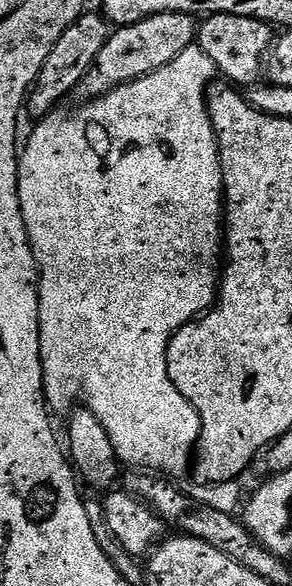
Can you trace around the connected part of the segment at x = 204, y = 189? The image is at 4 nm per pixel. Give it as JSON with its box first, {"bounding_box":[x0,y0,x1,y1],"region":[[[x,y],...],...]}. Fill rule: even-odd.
{"bounding_box":[18,44,224,480],"region":[[[194,44],[190,48],[186,48],[186,52],[182,52],[182,56],[178,56],[178,60],[170,60],[170,64],[166,64],[166,68],[158,68],[158,72],[150,72],[145,78],[128,82],[124,86],[116,86],[109,94],[85,101],[83,103],[84,110],[76,110],[73,114],[66,115],[65,118],[60,115],[60,112],[53,112],[48,117],[39,119],[35,123],[36,127],[33,128],[32,135],[28,138],[28,143],[25,146],[23,143],[22,149],[18,154],[18,161],[20,163],[18,168],[18,196],[20,197],[20,207],[22,208],[22,220],[26,224],[28,239],[36,257],[36,268],[40,283],[40,359],[44,369],[44,397],[53,411],[62,409],[64,402],[72,402],[75,398],[84,397],[83,405],[90,412],[94,412],[94,416],[98,416],[102,428],[106,428],[106,432],[112,437],[117,458],[120,459],[125,467],[130,466],[128,468],[135,468],[140,472],[151,472],[157,476],[167,476],[172,480],[179,480],[178,478],[182,477],[183,474],[187,475],[189,473],[196,443],[200,441],[200,414],[189,404],[186,396],[182,396],[182,392],[178,392],[178,388],[174,388],[174,384],[170,380],[168,365],[166,364],[168,345],[170,340],[183,326],[188,322],[196,321],[197,318],[207,314],[216,305],[218,297],[218,271],[222,266],[222,247],[224,246],[224,181],[222,180],[220,149],[216,143],[216,133],[208,115],[208,104],[206,101],[208,88],[217,81],[217,78],[218,73],[214,62],[210,60],[206,52],[200,50],[199,46]],[[95,118],[100,118],[100,126],[88,126],[88,122],[94,121]]]}

